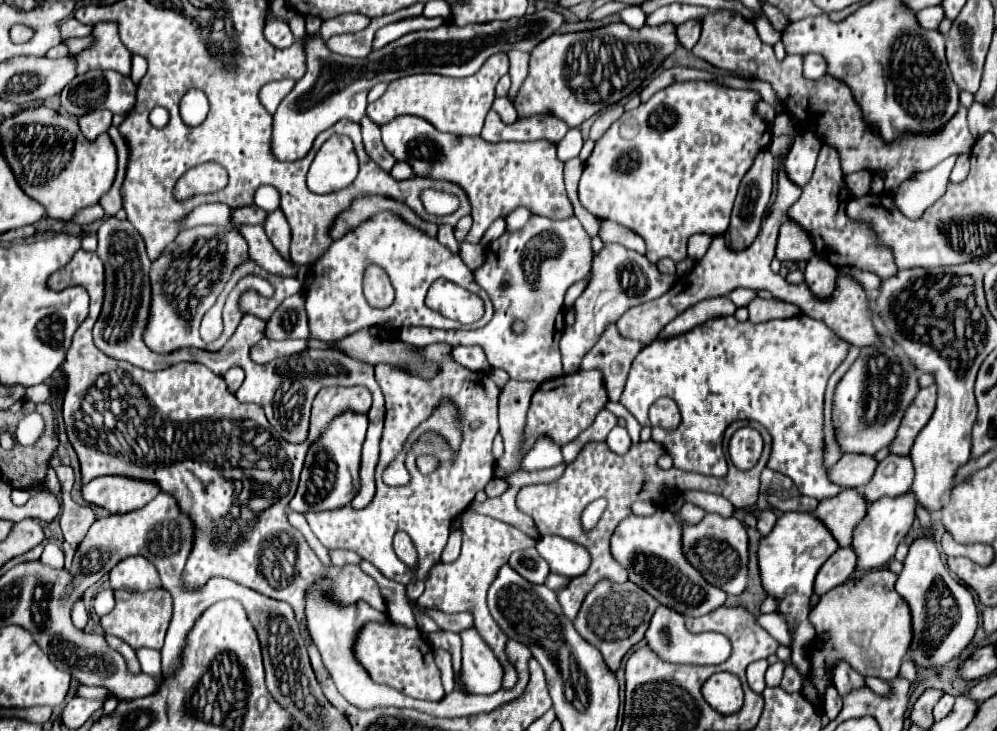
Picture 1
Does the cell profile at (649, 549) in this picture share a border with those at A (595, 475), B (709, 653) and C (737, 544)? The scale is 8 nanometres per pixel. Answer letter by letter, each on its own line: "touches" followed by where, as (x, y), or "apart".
A: touches (612, 555)
B: touches (673, 609)
C: touches (693, 566)

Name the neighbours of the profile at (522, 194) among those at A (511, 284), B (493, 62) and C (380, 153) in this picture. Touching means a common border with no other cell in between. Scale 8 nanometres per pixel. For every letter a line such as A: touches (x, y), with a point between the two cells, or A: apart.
A: touches (553, 218)
B: touches (431, 125)
C: touches (385, 145)

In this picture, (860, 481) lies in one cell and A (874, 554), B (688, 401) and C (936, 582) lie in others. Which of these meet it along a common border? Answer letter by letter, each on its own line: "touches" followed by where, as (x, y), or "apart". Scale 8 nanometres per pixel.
A: apart
B: touches (830, 481)
C: apart

